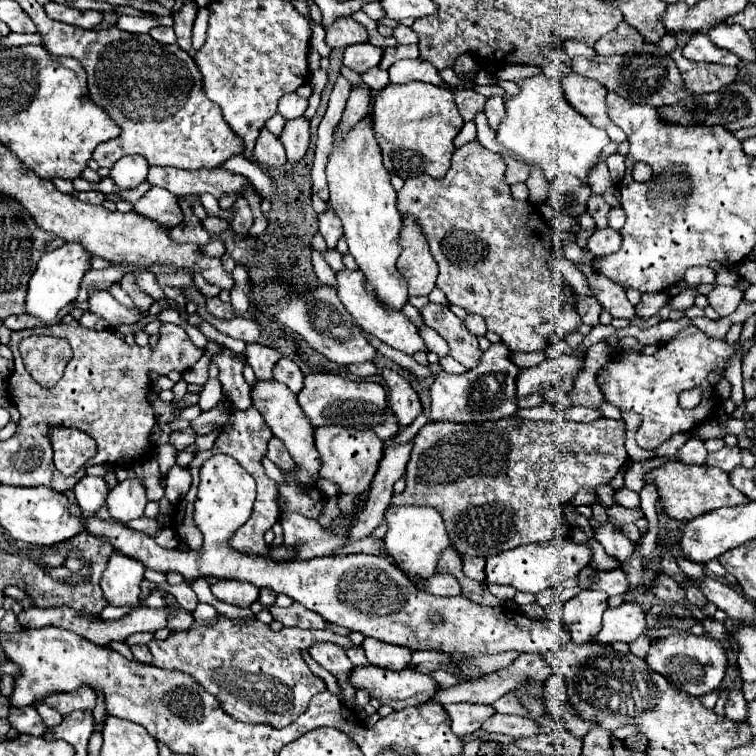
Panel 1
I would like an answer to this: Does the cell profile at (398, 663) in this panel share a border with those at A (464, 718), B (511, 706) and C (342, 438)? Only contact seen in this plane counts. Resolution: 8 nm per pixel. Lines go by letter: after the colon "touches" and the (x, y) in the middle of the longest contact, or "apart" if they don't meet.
A: apart
B: apart
C: apart

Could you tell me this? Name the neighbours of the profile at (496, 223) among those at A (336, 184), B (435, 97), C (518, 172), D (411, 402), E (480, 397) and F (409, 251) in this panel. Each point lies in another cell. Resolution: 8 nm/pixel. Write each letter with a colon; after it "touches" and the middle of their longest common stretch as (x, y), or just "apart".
A: touches (397, 204)
B: touches (431, 175)
C: touches (505, 170)
D: apart
E: touches (507, 345)
F: touches (427, 245)

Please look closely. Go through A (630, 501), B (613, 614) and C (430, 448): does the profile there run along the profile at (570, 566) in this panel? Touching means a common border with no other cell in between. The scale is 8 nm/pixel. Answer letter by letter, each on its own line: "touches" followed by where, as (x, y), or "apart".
A: apart
B: apart
C: touches (527, 543)

